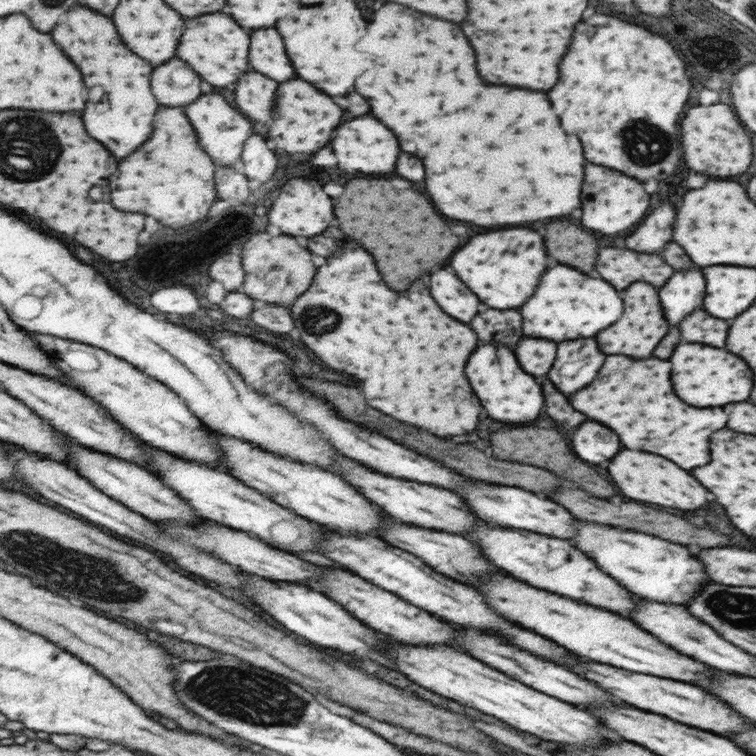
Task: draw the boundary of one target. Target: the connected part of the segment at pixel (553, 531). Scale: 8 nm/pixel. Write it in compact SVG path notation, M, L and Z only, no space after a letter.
M477 484L477 488L465 488L465 492L457 492L461 496L465 496L465 500L469 500L469 504L473 504L473 512L477 512L477 516L481 516L481 520L485 522L493 522L497 526L503 528L519 528L519 530L529 530L529 532L537 532L537 534L545 534L551 538L559 538L559 540L569 540L575 544L575 516L571 516L565 506L559 506L557 502L541 500L531 492L525 492L521 488L509 488L509 486L483 486Z

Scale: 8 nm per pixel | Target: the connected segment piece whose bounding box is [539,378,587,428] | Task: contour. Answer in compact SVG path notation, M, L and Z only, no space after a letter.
M545 378L539 380L539 386L541 386L543 396L545 396L547 416L549 416L551 420L555 420L559 426L563 426L563 428L577 428L581 422L587 420L583 414L575 412L575 410L569 406L567 398L565 398L561 392L557 392L557 390L551 386L549 380L545 380Z

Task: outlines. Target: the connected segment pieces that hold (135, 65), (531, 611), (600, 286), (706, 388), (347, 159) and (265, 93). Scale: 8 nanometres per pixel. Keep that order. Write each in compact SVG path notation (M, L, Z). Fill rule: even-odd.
M75 8L57 24L57 44L77 60L77 66L81 72L85 72L85 82L89 88L93 86L103 86L105 96L101 102L89 102L89 108L85 110L85 126L89 128L89 134L97 140L101 140L109 150L113 150L113 156L117 158L127 158L131 156L139 146L143 146L153 130L155 130L155 120L159 112L159 102L151 92L151 74L153 66L139 58L135 52L127 48L127 44L121 40L117 26L113 24L111 18L93 12L89 8ZM101 80L103 84L95 84ZM127 84L127 90L121 86ZM133 98L137 98L137 108L133 110Z
M497 576L497 580L489 580L489 584L483 584L477 588L477 592L485 592L485 600L489 600L497 612L505 612L509 620L517 620L521 628L533 628L533 632L541 632L541 636L549 636L559 644L565 644L565 648L577 652L577 656L585 656L589 660L611 664L629 672L681 680L697 686L709 686L713 680L713 668L695 662L685 654L679 654L649 632L639 630L633 622L619 618L617 614L525 586L509 576Z
M553 266L545 272L545 280L541 280L541 288L537 288L537 296L519 308L523 318L523 336L529 338L545 338L553 342L589 338L599 330L611 326L623 312L621 298L617 292L603 282L601 278L589 278L567 266Z
M681 344L673 350L669 360L673 360L673 384L677 384L677 396L689 406L713 408L729 402L743 402L749 396L751 370L735 354L703 344Z
M359 116L359 118L353 118L351 122L343 124L341 132L337 132L337 140L333 140L331 148L337 156L337 166L341 170L361 172L361 174L387 174L387 172L393 172L393 164L395 164L397 176L411 180L411 182L423 180L421 162L411 154L405 154L405 152L399 154L395 136L379 120L375 120L371 116ZM397 154L399 154L399 158L397 158Z
M249 72L249 76L241 80L241 84L235 84L235 104L251 120L267 122L275 100L275 90L275 80L269 80L257 72Z

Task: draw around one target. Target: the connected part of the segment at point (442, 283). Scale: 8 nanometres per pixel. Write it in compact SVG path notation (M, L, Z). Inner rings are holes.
M439 270L431 274L429 288L433 288L433 296L437 296L437 304L449 312L455 320L469 322L479 308L479 300L469 288L465 288L453 274Z

